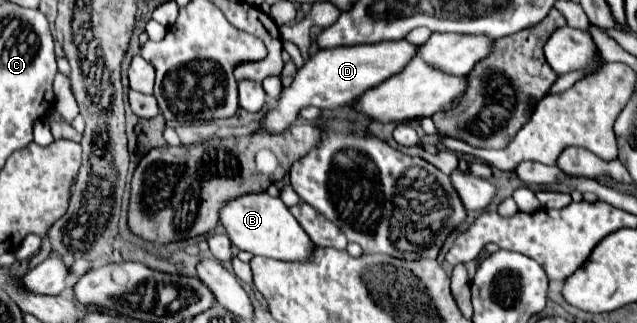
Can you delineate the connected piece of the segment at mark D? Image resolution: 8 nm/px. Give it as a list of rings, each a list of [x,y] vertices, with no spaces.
[[[408,40],[396,42],[380,42],[380,44],[360,44],[360,46],[340,46],[318,50],[314,56],[308,58],[304,68],[298,70],[290,88],[284,88],[276,108],[272,108],[264,118],[264,128],[260,132],[280,134],[288,130],[290,122],[296,120],[302,106],[318,106],[320,110],[334,110],[340,108],[366,90],[382,84],[394,74],[400,74],[406,64],[418,54],[418,46],[410,44]]]

